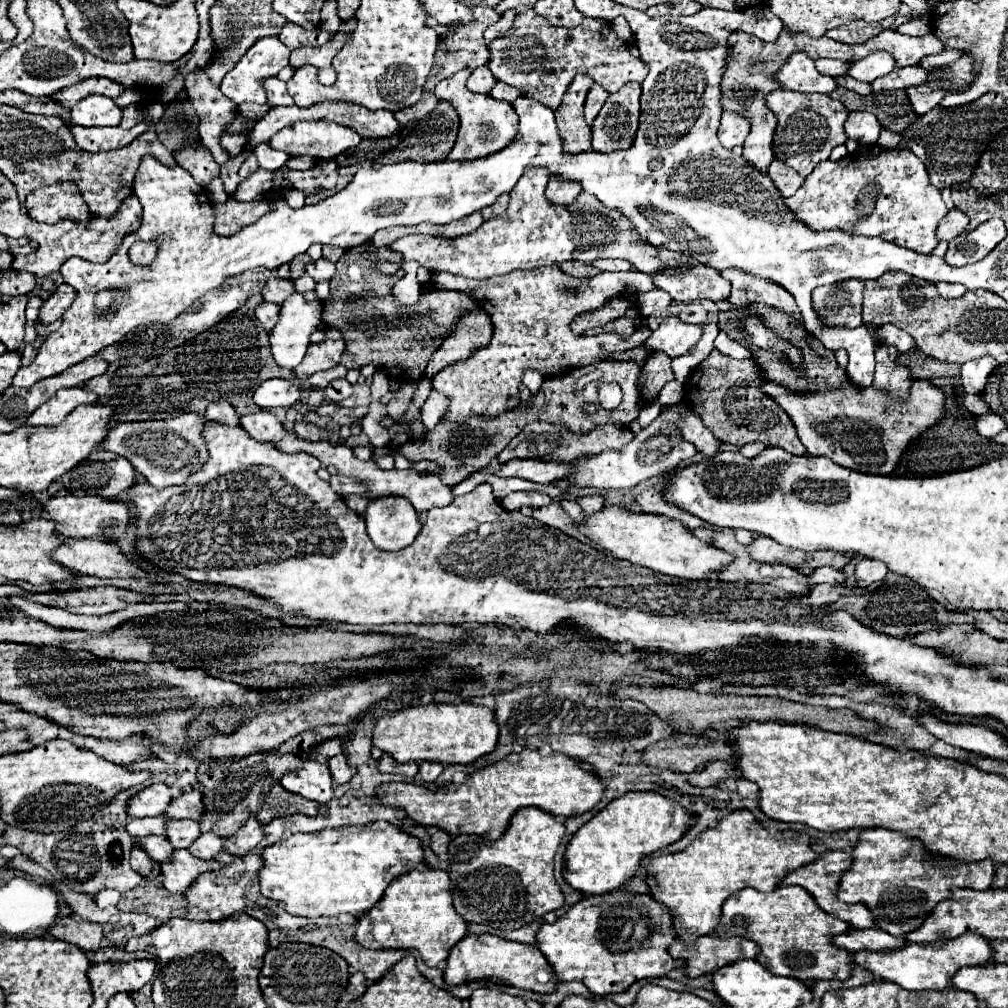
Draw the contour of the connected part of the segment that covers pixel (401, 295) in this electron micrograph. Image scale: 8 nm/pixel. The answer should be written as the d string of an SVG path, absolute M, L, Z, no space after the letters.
M403 261L399 266L405 272L405 276L401 280L395 282L393 286L393 300L403 304L403 306L413 306L419 300L419 290L421 286L415 280L415 272L417 272L417 264L415 261Z

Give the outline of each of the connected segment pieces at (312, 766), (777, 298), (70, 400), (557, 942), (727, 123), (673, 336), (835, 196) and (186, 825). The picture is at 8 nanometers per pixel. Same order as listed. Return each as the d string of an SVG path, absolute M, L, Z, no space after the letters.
M307 760L301 770L293 774L285 774L281 778L281 786L289 792L301 794L307 800L315 800L319 804L329 804L333 800L333 778L327 764Z
M727 268L721 272L731 284L731 296L729 300L733 304L751 304L751 302L763 302L763 304L771 304L779 310L785 310L787 314L795 316L797 320L801 318L801 312L795 306L793 296L783 290L783 286L765 280L765 278L755 278L753 274L741 270L741 268Z
M63 388L59 390L53 400L47 400L41 404L29 418L27 426L53 426L65 420L65 416L75 410L79 404L93 404L97 400L97 394L85 392L81 388Z
M627 890L585 896L555 924L543 924L537 932L539 950L553 966L555 976L561 982L579 980L595 996L619 994L637 980L667 976L671 970L681 968L685 960L675 960L669 954L675 938L677 934L667 906L651 894L631 894Z
M723 112L723 118L721 118L721 126L719 126L719 142L731 150L735 146L741 146L745 142L745 139L750 131L750 122L746 118L741 118L739 114L729 114L729 112Z
M675 316L665 318L657 330L651 332L651 336L645 340L645 346L652 350L665 352L669 358L677 358L695 348L703 334L703 328L699 324L685 324Z
M881 146L861 148L837 162L823 160L803 180L801 188L785 200L785 206L791 208L791 214L809 226L809 230L843 230L857 236L877 236L919 254L931 254L937 248L937 226L949 212L941 200L941 192L931 186L925 164L911 150L889 150Z
M171 820L169 822L169 842L173 848L189 848L197 838L201 836L199 824L189 822L189 820Z

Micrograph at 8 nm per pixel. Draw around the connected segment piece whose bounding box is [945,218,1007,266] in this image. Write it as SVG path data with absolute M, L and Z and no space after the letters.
M991 218L977 226L975 230L953 238L953 242L949 242L945 262L949 266L975 264L981 258L985 258L1005 236L1007 228L1001 222L1001 218Z

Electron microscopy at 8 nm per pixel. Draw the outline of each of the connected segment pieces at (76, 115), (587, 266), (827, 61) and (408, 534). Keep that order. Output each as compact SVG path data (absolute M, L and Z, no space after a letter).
M94 94L83 98L71 110L73 122L81 126L118 126L121 109L108 97Z
M563 262L561 264L561 270L565 270L567 274L571 276L591 276L591 274L597 274L601 272L599 268L595 268L591 262Z
M821 58L821 60L815 62L815 66L817 66L817 70L819 70L821 74L833 76L833 78L837 78L837 76L845 76L847 70L849 70L849 62L831 60L831 58Z
M381 498L381 502L369 502L365 522L371 542L387 552L409 546L421 530L419 516L405 498Z

